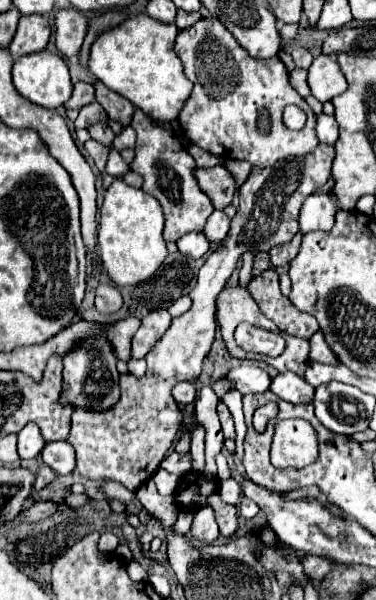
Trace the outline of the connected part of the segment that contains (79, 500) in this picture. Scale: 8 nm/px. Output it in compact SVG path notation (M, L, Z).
M71 492L65 500L63 500L69 508L79 508L79 506L85 506L85 504L89 504L91 502L91 498L83 492L83 494L75 494L75 492Z

